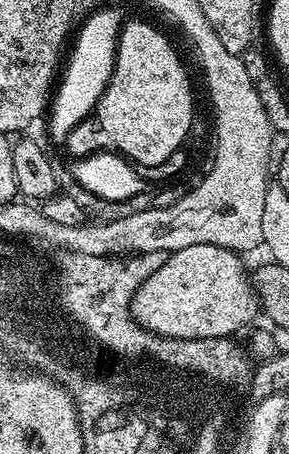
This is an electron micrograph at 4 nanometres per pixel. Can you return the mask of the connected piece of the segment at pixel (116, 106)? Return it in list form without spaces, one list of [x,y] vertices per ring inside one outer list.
[[[134,20],[121,25],[110,81],[94,111],[71,130],[64,148],[74,158],[109,150],[135,165],[152,167],[186,144],[193,120],[194,96],[177,50],[160,29]]]

